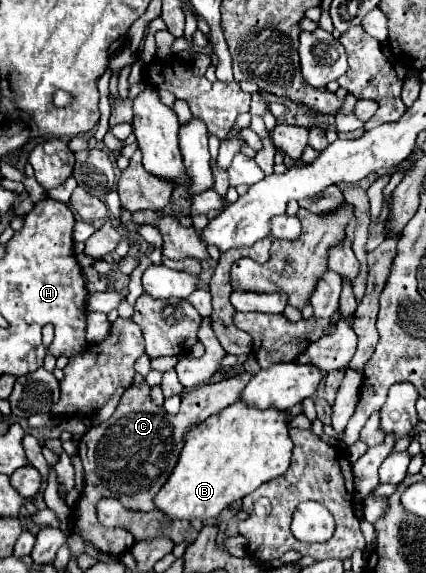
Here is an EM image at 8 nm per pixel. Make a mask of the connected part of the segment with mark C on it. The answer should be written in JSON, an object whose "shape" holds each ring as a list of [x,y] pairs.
{"shape":[[[244,371],[236,377],[224,379],[214,385],[202,385],[190,389],[186,391],[186,395],[182,395],[182,407],[176,415],[168,415],[164,407],[152,403],[150,387],[146,381],[126,389],[114,415],[102,421],[100,425],[90,427],[78,443],[78,455],[82,459],[86,477],[84,477],[82,497],[76,503],[78,509],[74,507],[72,525],[76,529],[88,527],[88,533],[84,533],[82,537],[92,543],[120,545],[120,553],[130,551],[134,545],[134,537],[126,529],[102,527],[96,519],[96,503],[102,497],[114,497],[128,509],[140,509],[140,511],[154,509],[154,495],[162,489],[166,479],[172,475],[188,431],[194,425],[202,423],[206,417],[236,403],[250,379],[252,373]]]}

